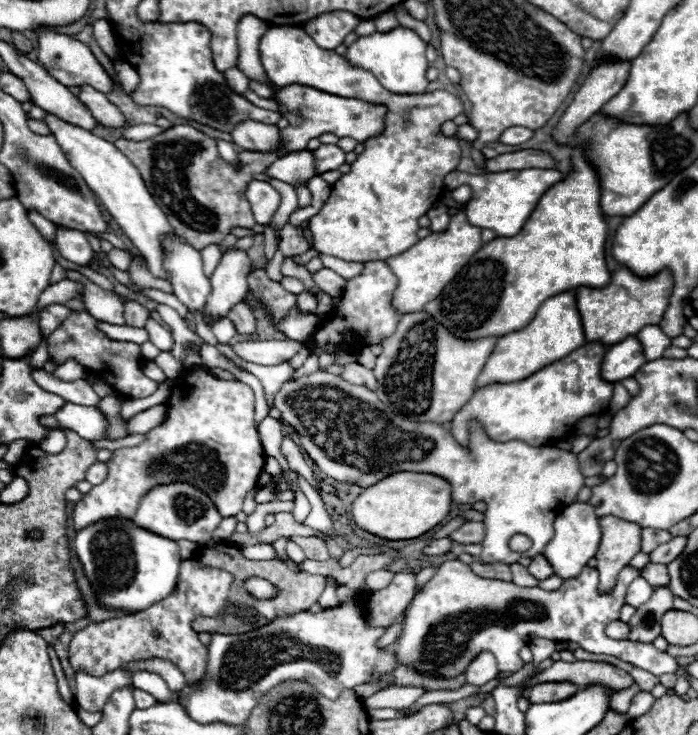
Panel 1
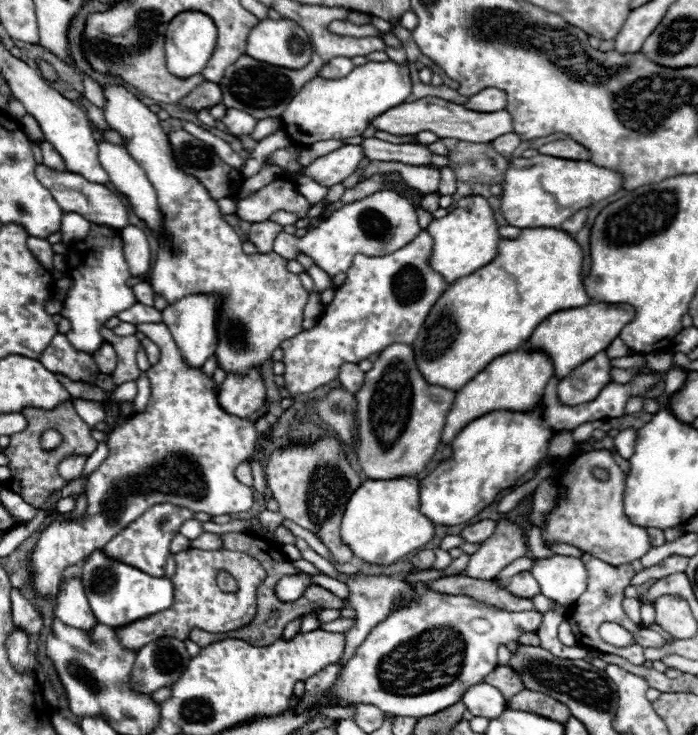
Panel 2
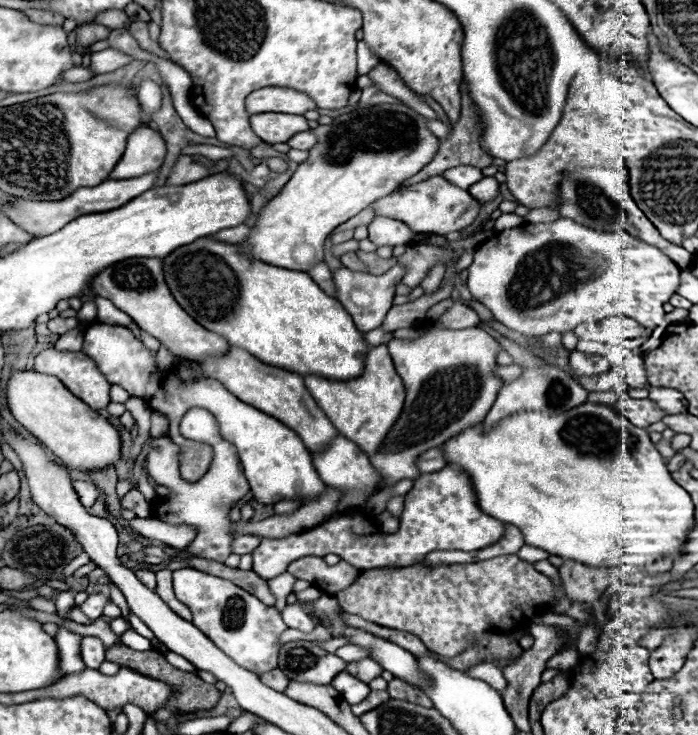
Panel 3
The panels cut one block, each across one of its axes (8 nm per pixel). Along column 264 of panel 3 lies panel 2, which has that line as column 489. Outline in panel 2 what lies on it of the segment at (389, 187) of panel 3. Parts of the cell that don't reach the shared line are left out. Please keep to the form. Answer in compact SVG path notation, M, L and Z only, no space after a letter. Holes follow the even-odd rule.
M464 196L448 216L432 220L428 232L434 240L432 266L436 266L436 270L440 270L440 274L448 278L448 282L454 282L490 264L496 258L498 244L502 240L502 236L498 234L494 212L484 196Z

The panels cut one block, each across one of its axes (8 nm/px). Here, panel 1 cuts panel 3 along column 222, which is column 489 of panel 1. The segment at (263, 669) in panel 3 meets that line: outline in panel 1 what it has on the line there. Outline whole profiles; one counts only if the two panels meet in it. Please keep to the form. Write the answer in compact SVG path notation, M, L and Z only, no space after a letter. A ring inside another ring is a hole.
M460 560L442 562L434 578L412 598L404 610L406 618L402 634L394 642L396 664L408 664L420 674L434 674L442 678L456 678L466 672L476 654L488 650L494 654L500 672L518 672L522 660L518 650L530 644L532 638L568 640L578 642L580 648L592 654L608 654L630 662L636 668L648 670L654 676L674 674L678 664L666 652L654 648L654 644L620 642L606 636L606 626L618 620L620 608L626 604L628 584L640 576L640 570L626 566L618 574L618 582L612 594L598 594L598 570L586 566L578 578L564 580L560 590L546 592L538 586L520 588L514 582L478 578L468 564Z

